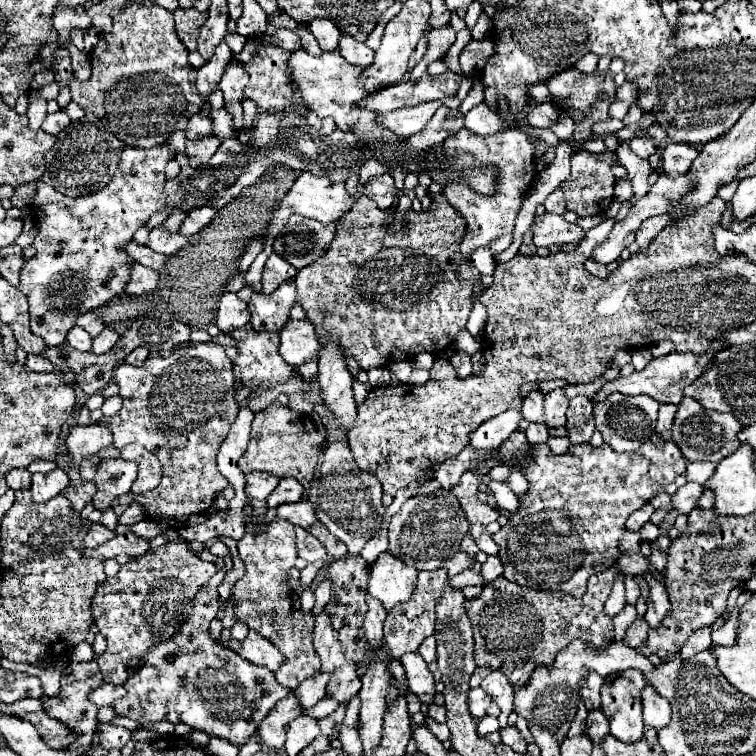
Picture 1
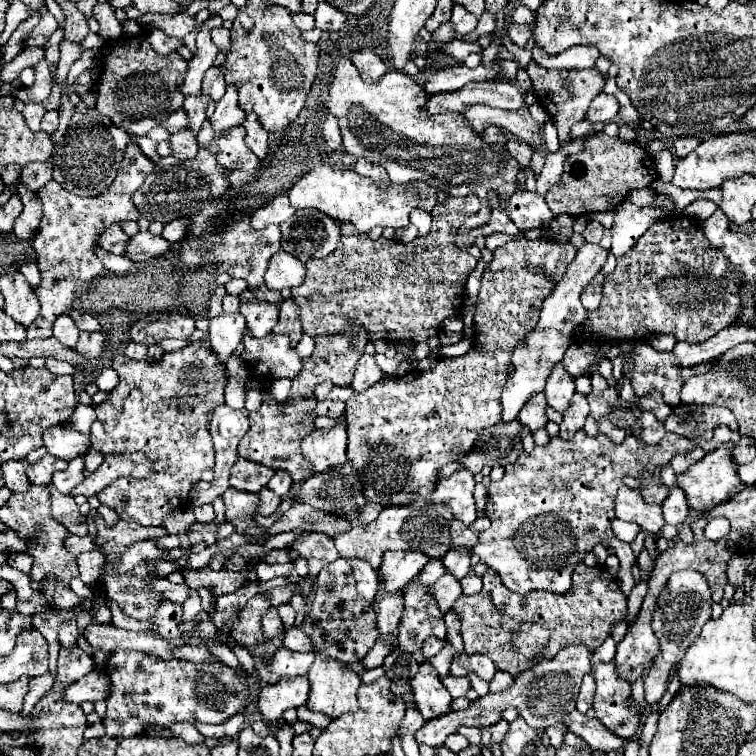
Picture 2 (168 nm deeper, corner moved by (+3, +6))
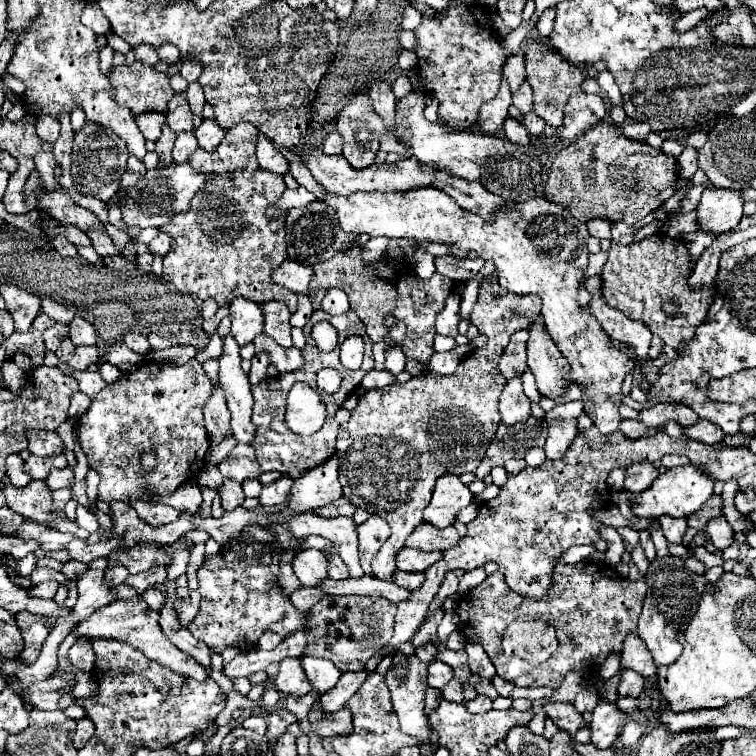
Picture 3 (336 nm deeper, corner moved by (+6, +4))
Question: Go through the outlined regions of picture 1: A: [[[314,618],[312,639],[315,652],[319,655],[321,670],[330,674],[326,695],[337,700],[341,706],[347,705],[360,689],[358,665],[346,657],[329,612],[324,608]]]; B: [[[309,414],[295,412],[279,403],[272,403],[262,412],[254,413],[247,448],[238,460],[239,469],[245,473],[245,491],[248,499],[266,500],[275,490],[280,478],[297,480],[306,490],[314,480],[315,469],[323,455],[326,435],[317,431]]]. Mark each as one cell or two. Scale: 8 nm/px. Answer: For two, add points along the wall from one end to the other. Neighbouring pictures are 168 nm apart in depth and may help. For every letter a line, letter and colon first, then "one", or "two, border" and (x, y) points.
A: one
B: two, border (245, 474), (250, 471), (262, 470), (268, 471), (279, 478)

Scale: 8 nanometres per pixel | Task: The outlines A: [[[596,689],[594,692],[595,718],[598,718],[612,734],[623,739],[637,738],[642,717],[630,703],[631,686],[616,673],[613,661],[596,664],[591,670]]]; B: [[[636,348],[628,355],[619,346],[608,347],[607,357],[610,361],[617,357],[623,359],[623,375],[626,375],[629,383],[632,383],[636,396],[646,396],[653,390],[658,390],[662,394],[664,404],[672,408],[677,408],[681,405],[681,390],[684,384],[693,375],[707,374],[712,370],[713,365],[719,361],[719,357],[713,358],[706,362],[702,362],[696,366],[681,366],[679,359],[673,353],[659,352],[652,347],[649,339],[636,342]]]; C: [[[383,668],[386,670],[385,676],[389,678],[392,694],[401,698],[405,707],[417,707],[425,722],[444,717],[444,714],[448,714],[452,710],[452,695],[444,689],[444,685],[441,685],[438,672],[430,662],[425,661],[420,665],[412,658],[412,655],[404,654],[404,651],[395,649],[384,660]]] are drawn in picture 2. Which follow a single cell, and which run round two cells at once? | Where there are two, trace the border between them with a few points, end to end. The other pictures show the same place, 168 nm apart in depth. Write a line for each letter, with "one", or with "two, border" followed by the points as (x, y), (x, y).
A: one
B: one
C: two, border (420, 665), (410, 681), (415, 706)

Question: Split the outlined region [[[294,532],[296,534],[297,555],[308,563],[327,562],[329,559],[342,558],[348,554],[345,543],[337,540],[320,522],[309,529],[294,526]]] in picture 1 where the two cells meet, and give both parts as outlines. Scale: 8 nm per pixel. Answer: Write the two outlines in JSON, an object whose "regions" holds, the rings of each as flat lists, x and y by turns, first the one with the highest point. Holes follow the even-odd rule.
{"regions":[[[318,522,314,527,309,527,308,532,321,541,323,547,326,548,326,553,329,559,342,558,348,554,348,549,347,546,345,546,345,543,337,540,337,538,327,530,327,527,325,527,324,524]],[[294,526,294,532,296,534,297,555,300,558,303,558,308,563,315,561,327,562,329,560,326,548,323,547,318,538,308,532,308,529]]]}

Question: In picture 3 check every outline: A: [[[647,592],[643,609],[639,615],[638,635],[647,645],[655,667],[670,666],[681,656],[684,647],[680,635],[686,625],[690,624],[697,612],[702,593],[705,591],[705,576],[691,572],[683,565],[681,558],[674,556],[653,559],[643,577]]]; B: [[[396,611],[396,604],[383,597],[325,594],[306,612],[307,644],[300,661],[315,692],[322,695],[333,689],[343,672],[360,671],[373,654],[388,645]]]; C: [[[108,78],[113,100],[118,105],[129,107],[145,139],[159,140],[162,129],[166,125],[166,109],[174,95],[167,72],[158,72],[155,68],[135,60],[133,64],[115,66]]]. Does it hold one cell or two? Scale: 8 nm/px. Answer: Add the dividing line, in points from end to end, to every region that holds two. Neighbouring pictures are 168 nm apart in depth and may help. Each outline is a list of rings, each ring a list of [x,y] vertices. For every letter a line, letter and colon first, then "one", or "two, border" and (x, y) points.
A: one
B: two, border (303, 655), (326, 658), (342, 672)
C: two, border (165, 113), (152, 110), (142, 111), (135, 117)

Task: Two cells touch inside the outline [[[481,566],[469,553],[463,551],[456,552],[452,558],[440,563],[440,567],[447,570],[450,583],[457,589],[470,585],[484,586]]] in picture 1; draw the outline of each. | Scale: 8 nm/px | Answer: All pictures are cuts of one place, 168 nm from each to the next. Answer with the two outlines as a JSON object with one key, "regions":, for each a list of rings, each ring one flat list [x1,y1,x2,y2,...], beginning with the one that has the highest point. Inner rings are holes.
{"regions":[[[456,552,452,558,449,560,442,561,440,567,446,568,448,572,448,579,453,578,453,576,463,572,467,568,470,568,470,565,473,564,473,558,467,552]],[[473,560,473,564,470,568,463,570,463,572,450,578,450,583,457,589,462,589,470,585,484,586,483,573,481,573,481,566,479,562]]]}

